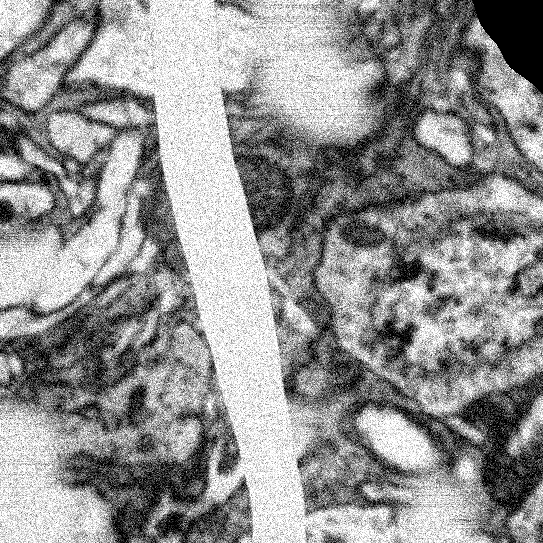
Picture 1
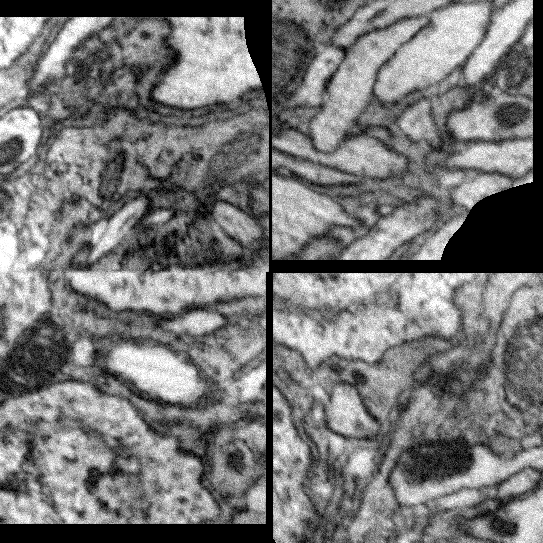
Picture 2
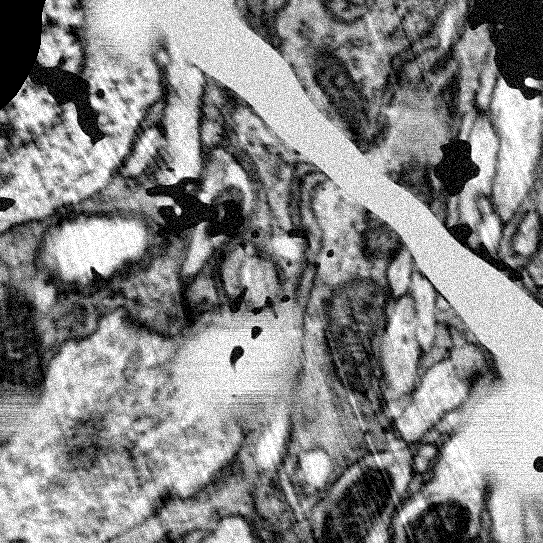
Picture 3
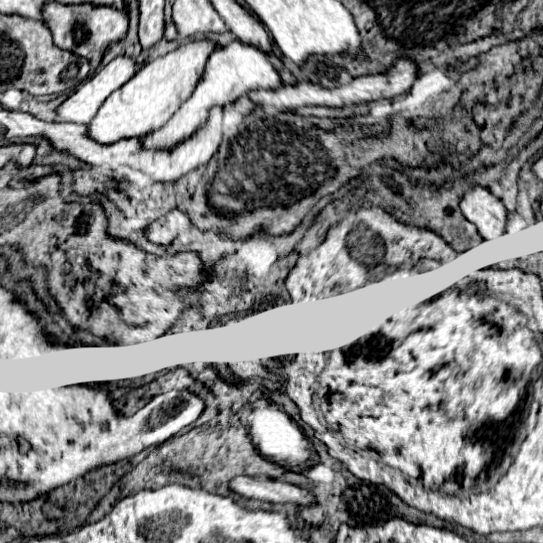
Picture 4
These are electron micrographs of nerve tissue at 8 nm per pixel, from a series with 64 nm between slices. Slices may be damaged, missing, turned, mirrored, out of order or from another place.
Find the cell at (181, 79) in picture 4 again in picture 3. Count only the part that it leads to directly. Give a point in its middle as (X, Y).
(515, 112)

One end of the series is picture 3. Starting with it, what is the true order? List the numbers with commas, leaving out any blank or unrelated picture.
3, 2, 1, 4

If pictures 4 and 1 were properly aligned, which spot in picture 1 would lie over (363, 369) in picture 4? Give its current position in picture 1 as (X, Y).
(400, 290)

